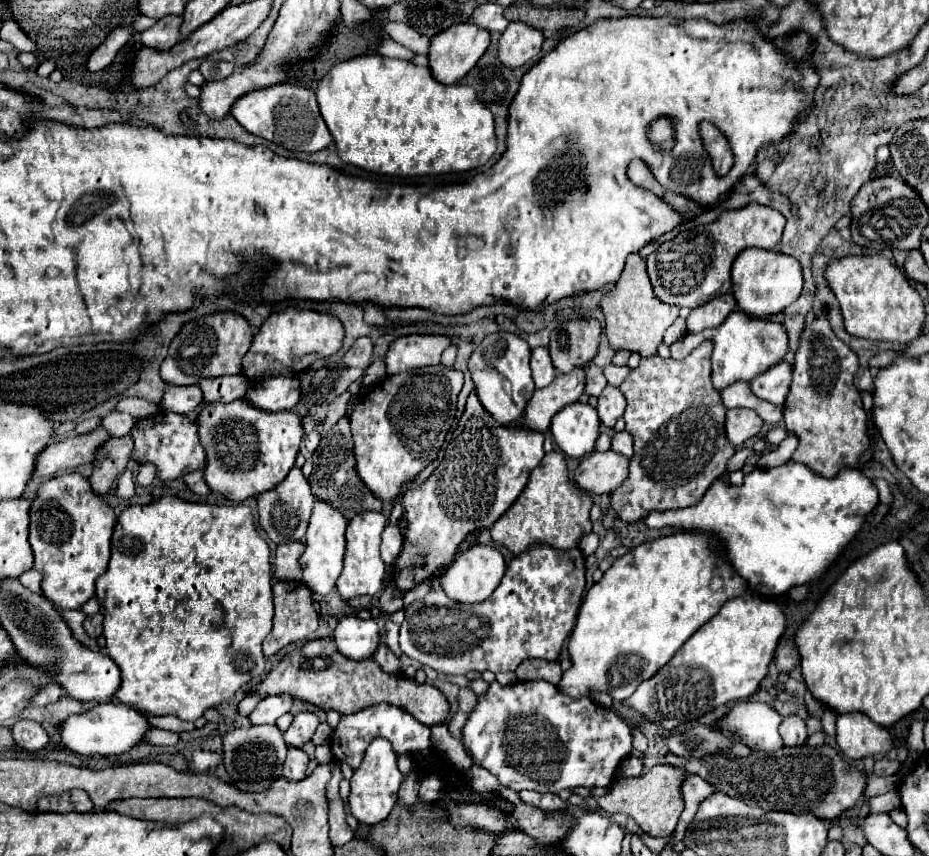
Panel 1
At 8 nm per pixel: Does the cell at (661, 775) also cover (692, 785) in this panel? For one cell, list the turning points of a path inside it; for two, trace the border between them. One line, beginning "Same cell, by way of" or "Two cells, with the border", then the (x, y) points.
Two cells, with the border (670, 838), (674, 834), (680, 816), (683, 813), (683, 810), (685, 809), (684, 800), (681, 794), (681, 786), (683, 780), (688, 775)

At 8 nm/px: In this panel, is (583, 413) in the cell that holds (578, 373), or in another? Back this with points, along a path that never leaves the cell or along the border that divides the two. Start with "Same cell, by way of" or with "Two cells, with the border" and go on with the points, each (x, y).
Two cells, with the border (549, 430), (551, 420), (559, 410), (579, 401)

